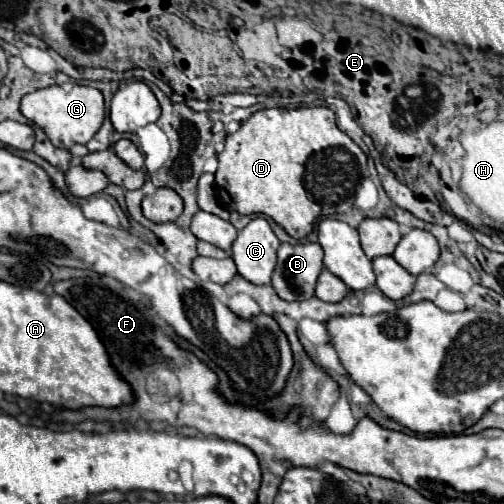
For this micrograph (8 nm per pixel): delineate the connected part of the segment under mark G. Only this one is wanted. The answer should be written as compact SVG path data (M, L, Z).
M47 86L31 94L25 94L21 100L21 112L27 120L35 122L55 146L71 148L73 144L87 144L101 128L105 118L105 102L101 90L91 86Z

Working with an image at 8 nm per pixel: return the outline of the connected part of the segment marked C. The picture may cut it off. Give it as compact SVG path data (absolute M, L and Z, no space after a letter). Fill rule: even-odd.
M263 216L253 218L233 242L233 260L239 274L253 284L269 284L279 244L269 222Z

